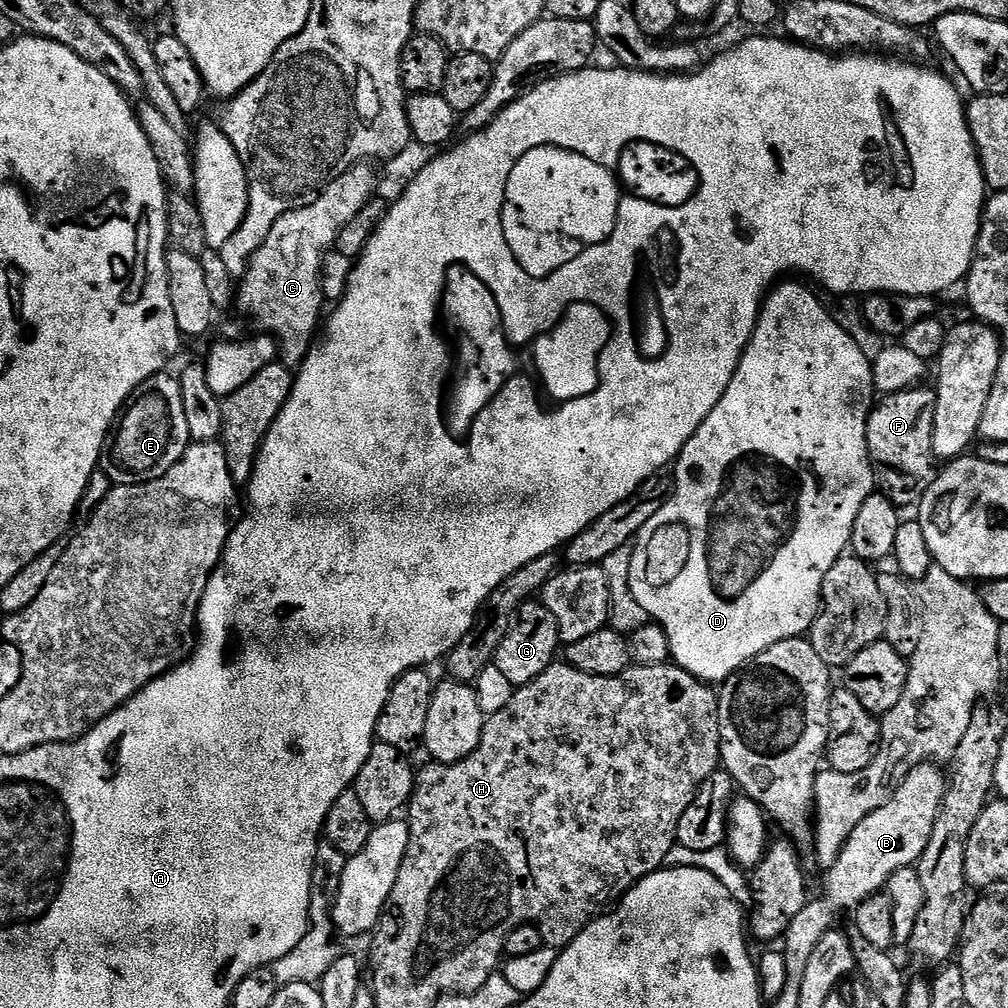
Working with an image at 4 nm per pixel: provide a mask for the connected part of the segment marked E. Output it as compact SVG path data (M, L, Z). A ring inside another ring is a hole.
M167 371L158 372L139 384L128 395L128 401L120 407L120 413L110 426L100 451L98 468L107 474L113 485L145 484L154 478L162 478L162 474L166 474L166 470L170 470L170 466L174 466L184 456L190 443L190 430L186 427L186 410L182 410L180 381L175 375L168 375Z

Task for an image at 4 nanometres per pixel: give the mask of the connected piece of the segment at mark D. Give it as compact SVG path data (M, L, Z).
M779 284L769 291L760 305L756 329L738 362L738 370L734 370L734 378L730 378L730 386L726 386L726 394L722 394L718 406L710 410L702 426L698 426L690 442L686 442L676 457L676 484L674 480L668 501L662 510L658 510L658 514L654 514L654 518L650 518L650 522L646 522L646 526L642 526L631 545L630 590L634 598L646 610L649 621L659 624L666 634L674 663L694 678L713 686L729 680L768 647L786 639L803 637L811 629L820 612L820 591L826 574L830 574L830 566L834 566L834 562L838 562L838 558L845 555L851 545L854 518L858 518L862 502L873 495L878 484L866 442L868 416L874 407L872 360L862 354L862 350L858 350L858 342L854 342L854 338L850 338L838 322L834 322L823 299L820 301L810 289L800 284Z

